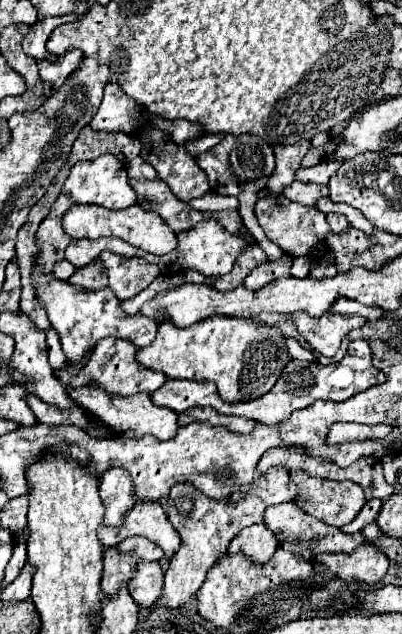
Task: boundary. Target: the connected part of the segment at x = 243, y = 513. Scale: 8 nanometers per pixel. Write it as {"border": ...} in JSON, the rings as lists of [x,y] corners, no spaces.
{"border":[[[175,484],[169,494],[169,508],[167,518],[181,536],[181,548],[175,552],[173,560],[169,562],[169,568],[165,572],[165,606],[167,608],[181,608],[189,598],[195,596],[195,592],[205,582],[207,570],[215,564],[215,560],[229,548],[229,542],[241,528],[261,524],[265,504],[261,498],[249,494],[239,502],[227,500],[209,500],[203,492],[197,492],[191,484]]]}

